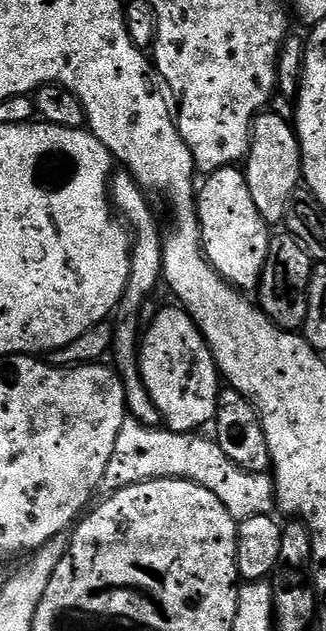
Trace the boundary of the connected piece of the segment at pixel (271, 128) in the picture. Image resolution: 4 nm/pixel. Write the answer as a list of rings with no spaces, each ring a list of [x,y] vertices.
[[[269,111],[256,116],[252,123],[252,141],[244,163],[244,176],[250,197],[254,197],[254,205],[258,205],[258,213],[262,213],[265,223],[283,224],[286,201],[290,201],[290,193],[297,191],[302,183],[300,143],[291,122]]]

